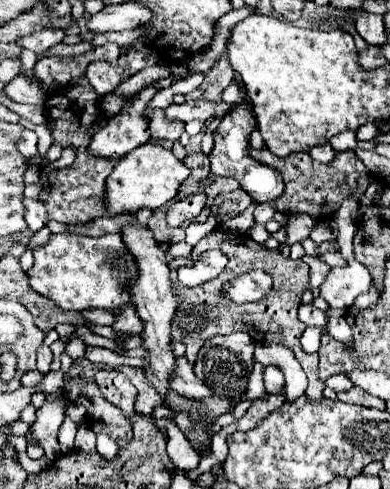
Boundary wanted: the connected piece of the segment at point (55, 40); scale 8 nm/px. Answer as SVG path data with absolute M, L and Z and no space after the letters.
M51 30L51 32L35 32L31 36L25 36L23 40L19 40L19 44L23 44L23 48L35 52L37 58L43 58L55 44L61 44L63 40L65 40L65 32Z

